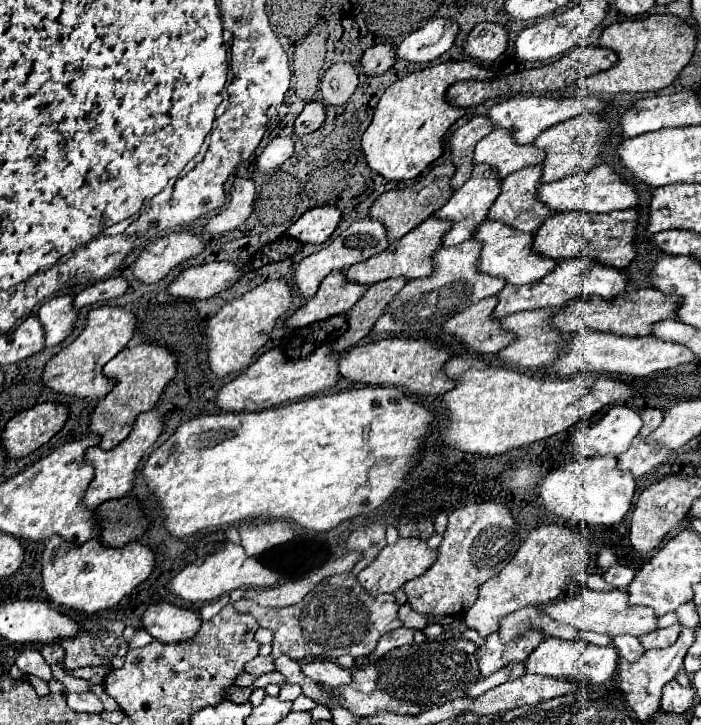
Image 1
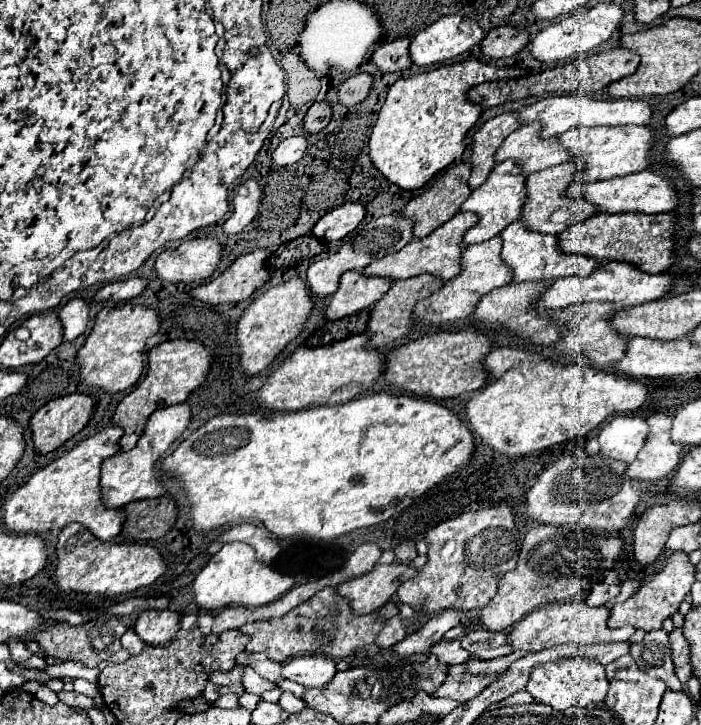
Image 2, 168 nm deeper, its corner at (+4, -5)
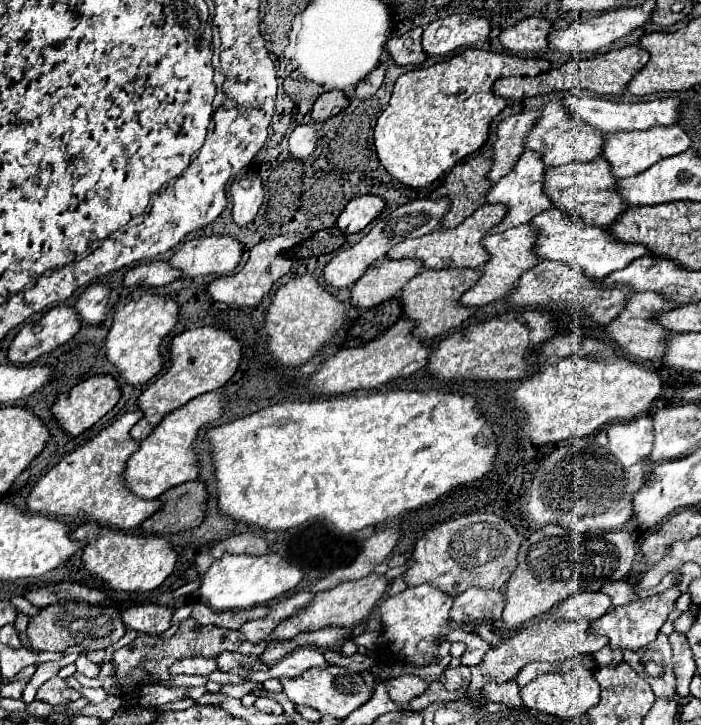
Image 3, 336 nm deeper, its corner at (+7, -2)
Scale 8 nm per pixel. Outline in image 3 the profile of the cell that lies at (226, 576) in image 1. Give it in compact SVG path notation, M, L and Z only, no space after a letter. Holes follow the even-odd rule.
M224 553L216 559L210 569L200 577L200 597L206 601L214 611L228 611L228 609L250 609L262 603L270 603L282 593L294 589L302 579L302 571L278 557L276 553L266 553L260 557L252 555L232 555Z

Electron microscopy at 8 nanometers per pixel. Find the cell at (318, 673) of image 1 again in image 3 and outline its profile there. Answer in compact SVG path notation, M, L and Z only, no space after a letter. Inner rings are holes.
M302 647L280 659L276 665L272 665L266 675L270 677L300 677L304 671L318 667L318 669L328 669L330 663L324 659L324 653L314 649L314 647Z

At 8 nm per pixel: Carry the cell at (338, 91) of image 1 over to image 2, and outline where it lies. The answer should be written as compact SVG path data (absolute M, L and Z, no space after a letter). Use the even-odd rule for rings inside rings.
M355 74L339 86L339 102L343 106L355 106L369 96L371 86L373 86L371 74Z

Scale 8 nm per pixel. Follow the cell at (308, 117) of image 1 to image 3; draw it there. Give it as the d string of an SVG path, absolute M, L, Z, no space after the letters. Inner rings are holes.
M326 91L326 93L322 93L322 95L316 99L310 117L312 117L312 121L322 123L322 121L330 119L332 115L340 113L340 111L346 109L346 107L348 107L348 99L344 97L342 91Z

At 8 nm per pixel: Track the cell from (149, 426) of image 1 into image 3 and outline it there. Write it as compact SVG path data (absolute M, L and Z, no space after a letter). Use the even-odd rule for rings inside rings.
M204 393L198 395L196 399L190 399L184 407L178 407L176 411L164 415L160 427L152 431L152 437L144 439L138 451L134 451L126 461L122 479L128 491L132 491L142 499L156 499L166 489L196 479L198 467L196 467L196 455L190 449L192 439L196 437L202 425L208 425L214 419L218 419L222 415L222 409L224 409L224 399L220 393Z

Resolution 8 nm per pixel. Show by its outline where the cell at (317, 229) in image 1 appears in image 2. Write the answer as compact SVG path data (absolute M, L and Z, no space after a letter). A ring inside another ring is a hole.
M345 202L343 206L327 212L317 226L313 228L313 236L323 238L327 242L333 240L343 240L347 234L351 234L359 222L365 218L367 210L359 202Z

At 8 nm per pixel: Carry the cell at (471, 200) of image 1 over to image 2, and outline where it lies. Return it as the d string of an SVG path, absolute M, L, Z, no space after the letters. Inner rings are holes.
M505 160L495 164L493 172L489 174L487 182L479 188L475 188L471 192L471 196L467 198L467 202L461 206L463 212L475 212L479 216L477 226L473 226L471 230L467 230L465 234L465 244L477 244L483 240L489 240L497 234L501 234L503 228L507 228L511 222L519 220L521 210L527 202L527 190L525 190L525 174L519 168L519 164L515 164L513 160Z

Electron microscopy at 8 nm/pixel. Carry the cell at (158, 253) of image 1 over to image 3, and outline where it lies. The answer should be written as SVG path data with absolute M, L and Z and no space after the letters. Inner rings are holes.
M212 235L186 241L170 257L170 265L178 269L184 279L198 275L228 275L236 269L240 257L242 245L236 239Z

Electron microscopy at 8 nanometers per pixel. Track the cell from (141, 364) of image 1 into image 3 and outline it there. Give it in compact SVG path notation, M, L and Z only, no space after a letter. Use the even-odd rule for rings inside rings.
M198 327L198 329L188 329L188 331L180 333L180 335L176 335L168 345L166 373L160 375L138 397L138 409L144 415L132 427L132 431L130 431L132 439L134 441L146 439L166 413L178 409L180 405L188 403L190 399L194 399L194 397L198 397L202 393L208 393L208 391L214 391L214 389L222 387L236 373L240 355L242 355L240 343L230 333L226 333L224 329Z

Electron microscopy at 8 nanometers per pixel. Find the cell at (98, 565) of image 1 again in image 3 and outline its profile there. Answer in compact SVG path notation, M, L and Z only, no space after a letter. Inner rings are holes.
M82 523L70 531L70 535L82 537L78 541L84 543L82 565L88 573L96 575L116 591L152 591L172 573L176 563L176 551L164 539L154 535L132 535L126 531L100 527L96 523Z

